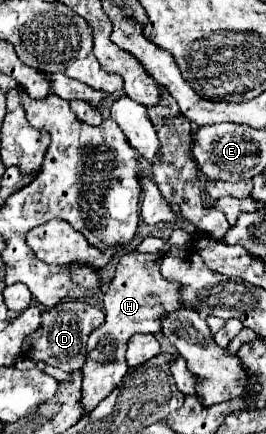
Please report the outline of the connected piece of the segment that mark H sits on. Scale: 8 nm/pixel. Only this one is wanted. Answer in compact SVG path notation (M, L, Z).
M126 253L120 257L114 279L104 295L104 313L106 321L100 329L92 331L88 339L88 359L82 367L84 375L84 397L82 407L90 413L102 399L106 399L112 389L122 381L128 373L126 365L126 343L136 333L160 333L162 331L162 317L172 311L178 311L184 305L182 301L182 287L178 281L168 281L160 273L162 255L160 253Z

